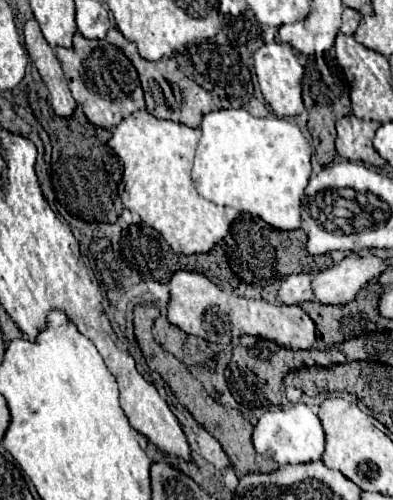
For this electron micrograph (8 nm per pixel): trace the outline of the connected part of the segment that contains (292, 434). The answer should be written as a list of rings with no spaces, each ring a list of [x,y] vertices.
[[[284,379],[283,384],[287,397],[296,405],[288,407],[288,409],[278,409],[278,411],[266,410],[264,415],[260,417],[258,425],[254,427],[254,435],[252,435],[254,447],[260,455],[272,457],[280,465],[300,465],[300,463],[320,461],[322,453],[324,453],[324,429],[322,429],[318,415],[308,405],[320,404],[326,398],[326,394],[329,396],[332,393],[322,389],[322,393],[310,397],[302,389],[298,389],[294,385],[286,385]]]

